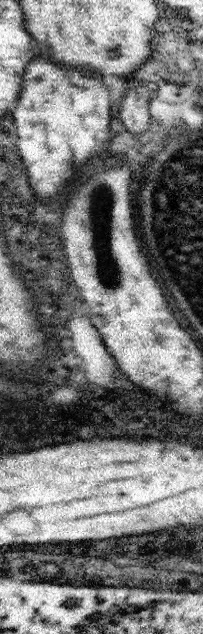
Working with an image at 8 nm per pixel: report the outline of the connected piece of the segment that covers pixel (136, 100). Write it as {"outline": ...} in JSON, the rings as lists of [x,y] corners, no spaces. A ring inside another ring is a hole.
{"outline":[[[140,82],[138,86],[126,90],[120,110],[118,110],[118,118],[124,124],[124,128],[128,132],[136,134],[144,134],[144,130],[148,128],[148,100],[152,98],[152,88],[148,82]]]}

